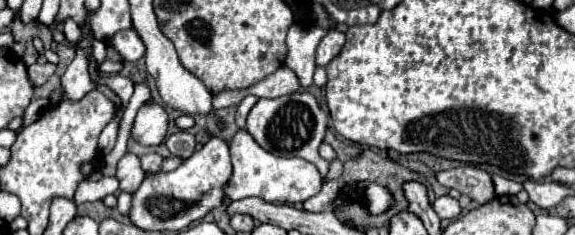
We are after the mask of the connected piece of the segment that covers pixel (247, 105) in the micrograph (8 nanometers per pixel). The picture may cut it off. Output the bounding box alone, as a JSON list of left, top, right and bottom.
[237,96,257,128]

